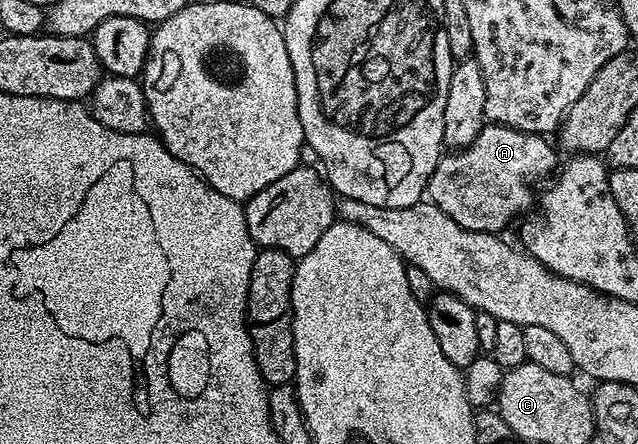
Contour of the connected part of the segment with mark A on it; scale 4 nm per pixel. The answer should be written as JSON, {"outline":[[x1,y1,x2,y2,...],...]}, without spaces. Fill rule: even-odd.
{"outline":[[487,123,467,148,447,151,438,161,436,170,432,170,430,179,429,203,444,210,444,214,448,214,448,218,452,218,452,222,459,224,464,230,505,233,505,228,514,219,517,221,525,217,535,207,536,188,534,192,533,184,537,180,545,181,559,167,560,159,558,160,557,154,554,153,555,145,550,145,546,140,549,139,537,132,525,132,503,124]]}

